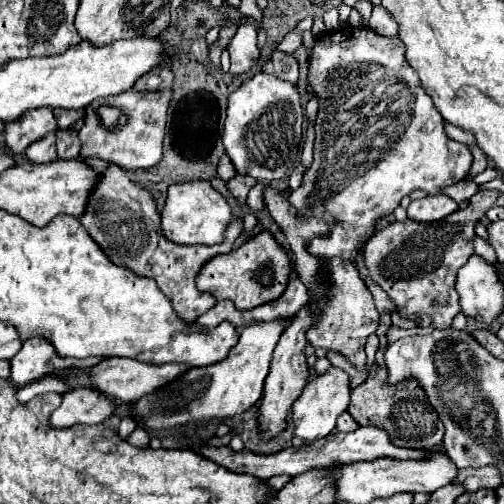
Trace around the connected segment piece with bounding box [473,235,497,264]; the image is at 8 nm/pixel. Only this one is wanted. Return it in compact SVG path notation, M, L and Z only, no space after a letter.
M475 236L473 239L473 246L475 253L482 256L489 264L494 264L497 261L496 254L491 246L489 246L485 240L479 236Z

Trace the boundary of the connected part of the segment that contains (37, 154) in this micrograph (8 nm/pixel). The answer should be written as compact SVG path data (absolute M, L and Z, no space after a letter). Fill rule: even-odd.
M50 134L50 136L46 136L46 140L34 142L34 144L26 150L26 156L28 156L30 162L34 162L34 164L46 164L46 162L58 160L58 154L56 154L56 136Z

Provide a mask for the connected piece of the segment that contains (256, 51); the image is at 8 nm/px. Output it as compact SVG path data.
M240 24L236 30L236 36L228 44L230 52L230 74L240 76L246 74L260 58L260 48L258 48L258 36L256 28L252 24Z

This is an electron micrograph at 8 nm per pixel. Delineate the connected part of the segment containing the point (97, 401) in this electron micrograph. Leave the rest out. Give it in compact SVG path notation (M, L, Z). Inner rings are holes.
M78 386L62 396L62 404L50 414L50 426L70 428L74 424L100 424L114 410L112 400L96 388Z

